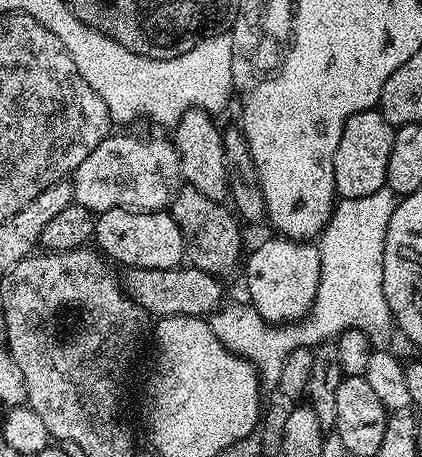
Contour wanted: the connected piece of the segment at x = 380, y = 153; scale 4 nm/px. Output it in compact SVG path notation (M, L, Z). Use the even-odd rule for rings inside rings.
M380 108L359 111L347 119L343 135L339 135L339 148L335 151L335 187L338 198L363 199L363 195L375 195L386 188L387 159L391 159L391 143L395 127L383 119Z

